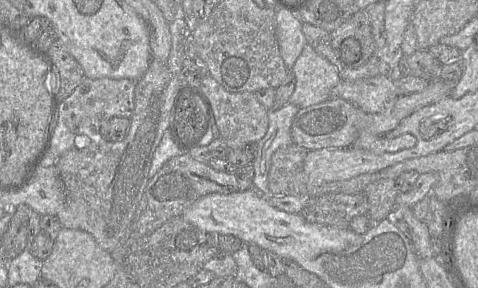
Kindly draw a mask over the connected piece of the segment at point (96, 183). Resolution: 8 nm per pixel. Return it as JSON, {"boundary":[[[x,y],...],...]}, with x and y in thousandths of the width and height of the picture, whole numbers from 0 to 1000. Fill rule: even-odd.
{"boundary":[[[316,208],[303,257],[282,285],[282,372],[272,406],[272,441],[264,476],[249,493],[222,483],[207,500],[190,493],[178,514],[153,514],[121,545],[115,573],[134,642],[136,701],[115,753],[132,792],[186,809],[201,844],[228,878],[247,854],[282,760],[293,691],[314,625],[312,590],[322,528],[343,462],[354,448],[360,451],[360,389],[368,340],[383,313],[397,313],[395,295],[383,285],[383,243],[377,260],[362,260],[347,215]]]}

